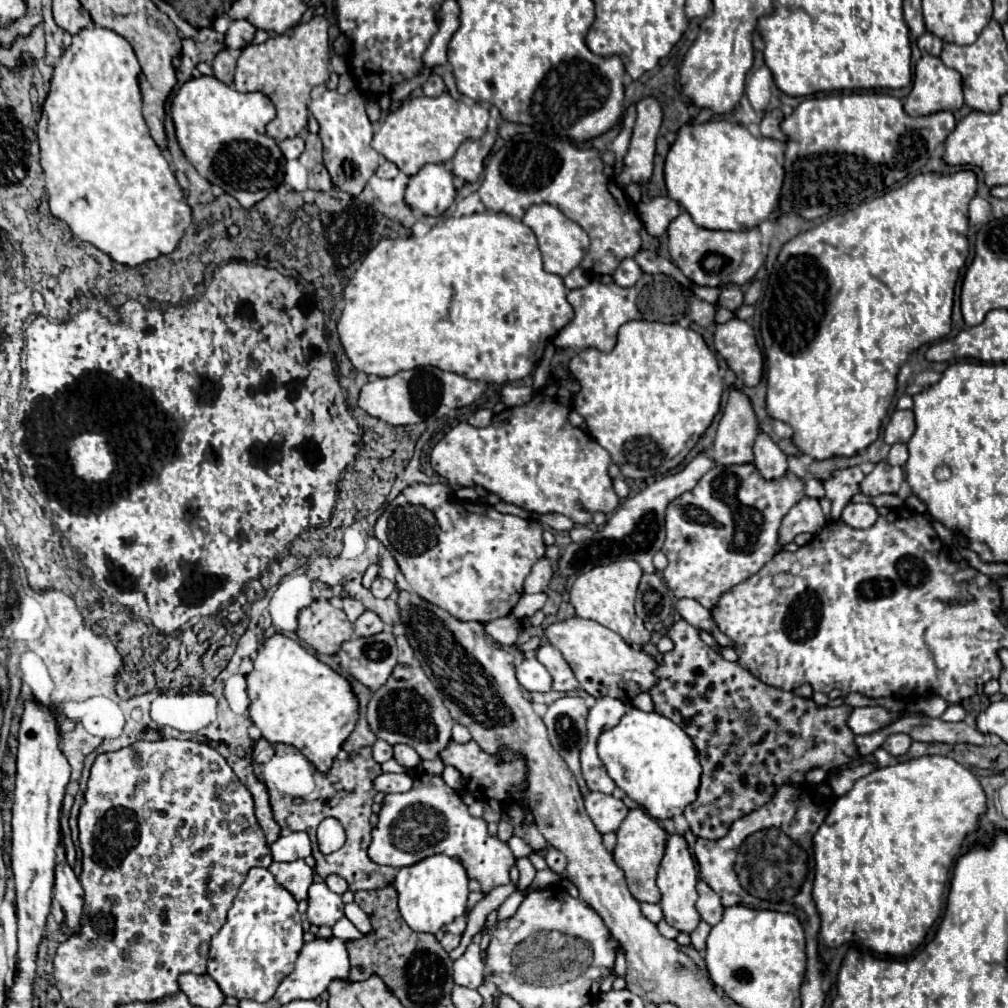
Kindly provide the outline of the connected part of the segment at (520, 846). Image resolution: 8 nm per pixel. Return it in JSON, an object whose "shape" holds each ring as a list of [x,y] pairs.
{"shape":[[[516,835],[508,841],[508,845],[510,845],[510,849],[512,849],[512,853],[514,853],[516,857],[526,857],[526,855],[530,853],[530,847],[526,845],[526,841],[520,839],[520,837],[516,837]]]}

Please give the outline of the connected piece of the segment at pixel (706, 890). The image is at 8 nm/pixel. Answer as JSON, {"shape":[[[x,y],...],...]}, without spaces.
{"shape":[[[698,881],[698,903],[696,903],[696,909],[702,917],[702,921],[706,921],[708,925],[716,925],[720,919],[722,919],[722,903],[720,903],[720,897],[708,887],[706,881]]]}

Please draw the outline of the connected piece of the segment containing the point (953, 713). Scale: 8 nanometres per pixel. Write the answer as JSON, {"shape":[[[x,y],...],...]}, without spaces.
{"shape":[[[948,705],[948,709],[944,711],[942,719],[946,722],[964,721],[966,713],[964,713],[962,705]]]}

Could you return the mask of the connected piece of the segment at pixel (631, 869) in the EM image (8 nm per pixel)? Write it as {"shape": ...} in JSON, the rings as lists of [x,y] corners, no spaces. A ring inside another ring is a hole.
{"shape":[[[638,807],[638,809],[632,809],[626,815],[620,829],[616,831],[616,837],[618,837],[618,843],[614,847],[614,861],[624,871],[630,893],[638,901],[658,903],[660,901],[660,891],[656,887],[656,873],[658,873],[660,861],[664,857],[668,833],[664,831],[664,827],[660,827],[660,823],[654,817],[650,817],[644,809]]]}

